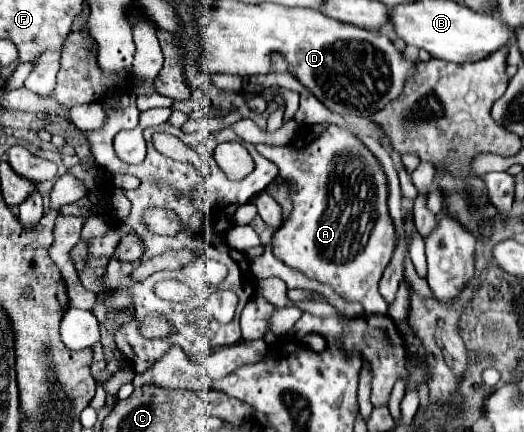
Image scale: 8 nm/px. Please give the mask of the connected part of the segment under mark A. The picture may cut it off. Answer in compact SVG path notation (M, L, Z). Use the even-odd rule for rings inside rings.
M333 123L305 125L296 132L289 145L283 147L269 144L257 144L255 147L259 155L279 167L279 177L293 199L291 217L273 235L273 255L287 267L301 271L307 279L329 285L343 301L361 303L367 315L385 315L387 303L379 295L377 285L393 257L399 237L387 207L387 175L375 155L351 131Z

